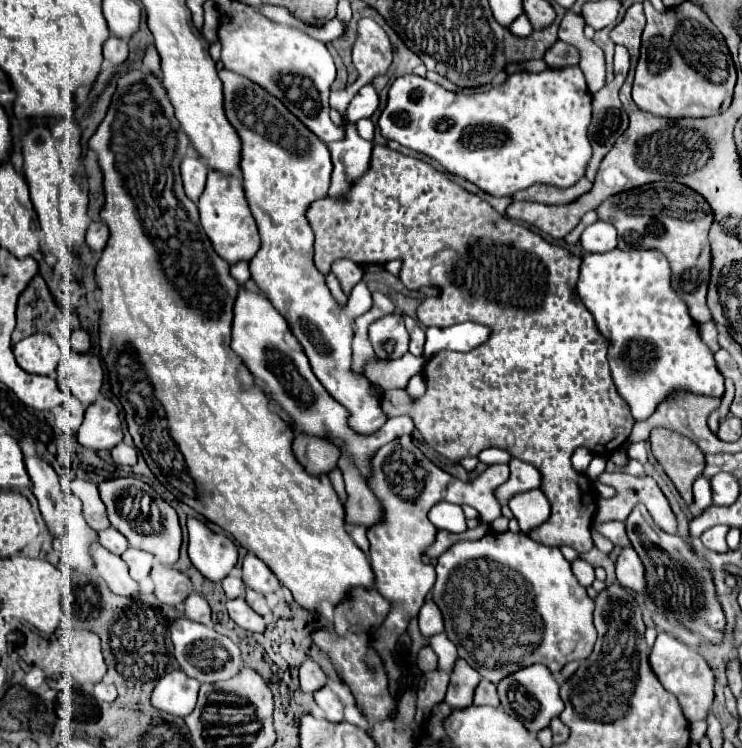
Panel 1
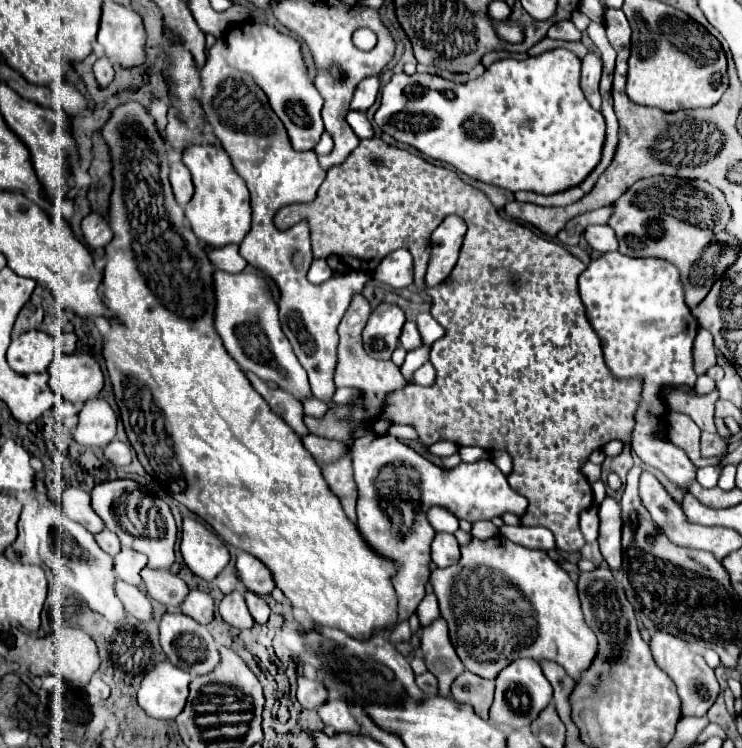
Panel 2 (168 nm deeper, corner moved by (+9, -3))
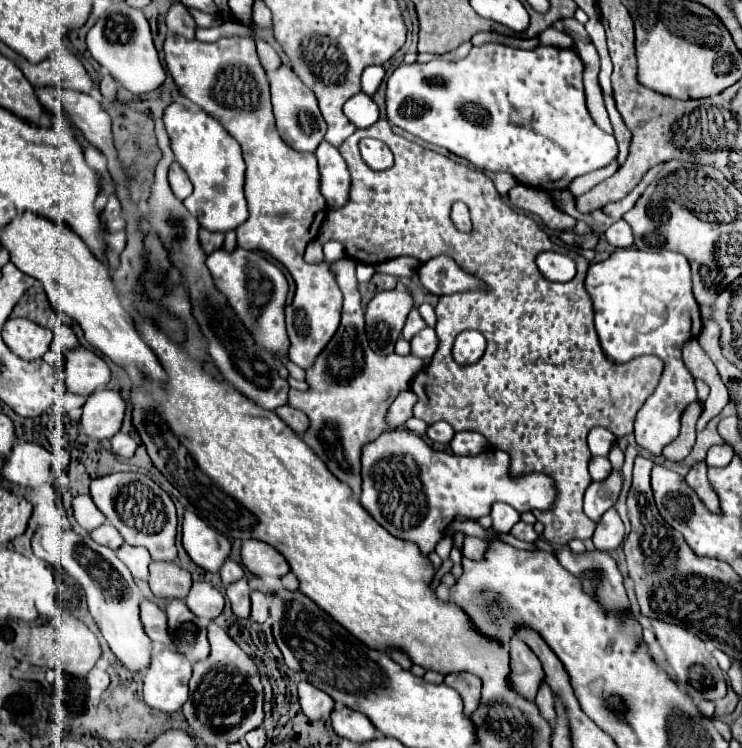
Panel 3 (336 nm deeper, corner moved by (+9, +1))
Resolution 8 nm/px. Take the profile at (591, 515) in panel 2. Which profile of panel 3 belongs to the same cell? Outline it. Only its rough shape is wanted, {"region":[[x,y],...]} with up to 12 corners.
{"region":[[624,452],[608,454],[610,476],[592,482],[584,494],[584,512],[594,522],[616,504],[622,490]]}

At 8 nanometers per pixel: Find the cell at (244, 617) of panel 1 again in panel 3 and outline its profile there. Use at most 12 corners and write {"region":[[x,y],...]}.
{"region":[[246,578],[228,586],[226,596],[238,618],[250,618]]}

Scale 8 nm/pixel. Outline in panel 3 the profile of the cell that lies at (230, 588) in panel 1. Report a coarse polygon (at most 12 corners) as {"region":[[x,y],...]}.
{"region":[[226,560],[220,568],[222,582],[228,586],[244,578],[238,562]]}

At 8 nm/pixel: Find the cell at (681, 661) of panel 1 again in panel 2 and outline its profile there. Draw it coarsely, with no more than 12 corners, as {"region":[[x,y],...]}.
{"region":[[654,632],[650,650],[676,684],[682,718],[704,716],[720,686],[700,654]]}

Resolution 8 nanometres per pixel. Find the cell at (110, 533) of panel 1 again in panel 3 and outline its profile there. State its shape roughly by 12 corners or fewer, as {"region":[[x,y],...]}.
{"region":[[112,524],[96,528],[92,540],[112,550],[122,546],[122,536]]}

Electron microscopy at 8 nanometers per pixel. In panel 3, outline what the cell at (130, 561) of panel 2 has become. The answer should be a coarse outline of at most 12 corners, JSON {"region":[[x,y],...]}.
{"region":[[122,544],[116,554],[134,578],[148,578],[150,552]]}

